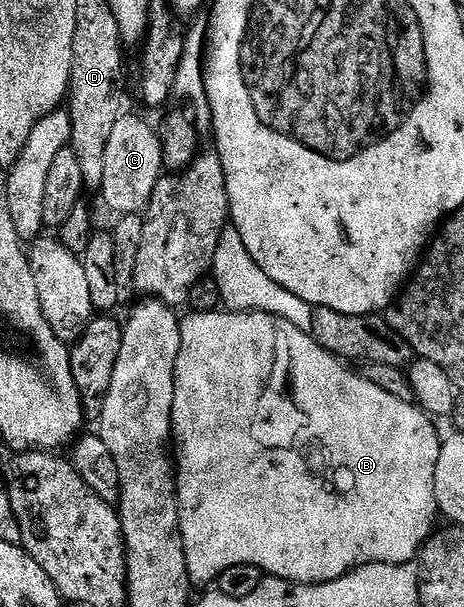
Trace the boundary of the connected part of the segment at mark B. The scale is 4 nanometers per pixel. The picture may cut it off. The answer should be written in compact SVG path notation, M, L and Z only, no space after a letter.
M215 311L213 313L191 312L190 317L181 318L182 330L180 331L180 355L176 359L176 375L174 376L174 398L172 399L172 445L176 450L176 480L178 482L178 526L182 532L184 543L184 555L186 566L190 572L191 582L195 586L206 585L217 582L218 576L228 567L236 567L236 563L248 563L260 567L263 574L271 577L279 577L285 581L295 581L298 585L319 585L340 579L348 575L353 569L359 569L372 563L392 563L393 565L404 565L413 562L421 554L422 546L435 532L434 520L439 520L440 514L436 503L436 459L440 459L440 447L443 438L438 437L434 430L435 422L427 414L418 408L417 404L396 399L396 395L388 395L388 391L380 391L376 383L368 383L361 372L347 367L339 358L327 353L320 348L310 334L300 331L300 327L292 327L284 319L280 319L271 313L235 313L233 311Z

